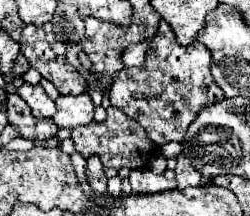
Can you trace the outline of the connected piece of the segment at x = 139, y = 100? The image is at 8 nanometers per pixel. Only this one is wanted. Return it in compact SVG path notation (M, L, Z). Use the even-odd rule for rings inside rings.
M162 19L158 33L152 37L150 59L146 67L122 69L110 87L110 103L140 123L152 143L182 143L188 125L198 117L198 113L206 105L224 99L222 89L216 85L210 73L210 55L210 49L200 43L192 43L188 47L180 45L174 37L172 27L168 27Z

